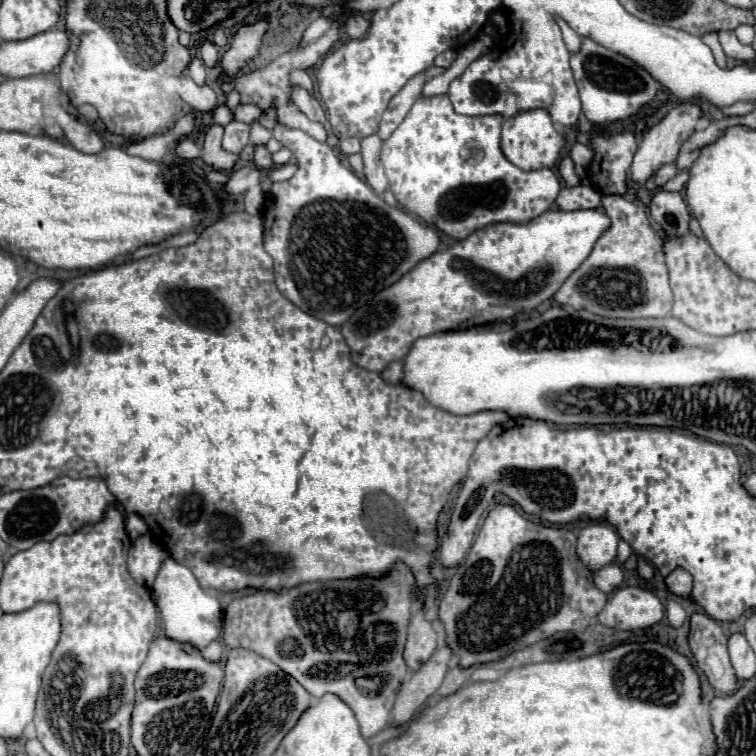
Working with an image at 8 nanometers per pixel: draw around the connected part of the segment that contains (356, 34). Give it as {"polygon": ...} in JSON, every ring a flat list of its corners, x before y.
{"polygon":[[348,16,344,22,344,30,350,38,364,38,368,28,370,28,370,22,364,16]]}

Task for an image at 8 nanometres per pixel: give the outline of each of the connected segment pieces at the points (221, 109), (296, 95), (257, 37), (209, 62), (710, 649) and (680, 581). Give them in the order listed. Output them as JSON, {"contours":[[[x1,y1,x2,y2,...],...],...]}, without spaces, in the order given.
{"contours":[[[222,102,222,104,218,104,218,108,214,108,212,116,214,116,214,122,216,122,216,124,222,124,222,126,234,120,232,110,230,110,230,108,228,108,224,102]],[[292,88,292,102,298,106,300,112,304,112,314,122,326,122,324,110,318,106,318,100,312,92,304,88]],[[256,22,254,26,244,26,238,30,238,34,232,38,232,44,222,58,222,66,228,76,238,74,240,68,246,66,246,62,258,54,266,28,268,28,266,22]],[[204,42,200,48,200,58,208,68,218,66,218,56,216,56,216,46,212,42]],[[692,614,688,640,698,666,708,676,708,682,716,688,716,692,732,696,740,688,740,682,734,676,726,648,728,640,722,634,720,626,706,614]],[[676,568,668,578,666,578,666,586,670,592,674,592,676,596,684,596,688,598,690,596,690,590,692,590,692,576,682,570,682,568]]]}

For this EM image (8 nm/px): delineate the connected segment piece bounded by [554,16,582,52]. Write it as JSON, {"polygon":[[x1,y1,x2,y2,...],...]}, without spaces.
{"polygon":[[556,16,554,18,556,20,556,24,560,26,560,30,562,30,562,36,564,36,564,44,566,44,566,48,570,50,570,52,576,52,578,48,580,48,580,42,582,42,582,38,566,24,566,20,562,20,560,16]]}

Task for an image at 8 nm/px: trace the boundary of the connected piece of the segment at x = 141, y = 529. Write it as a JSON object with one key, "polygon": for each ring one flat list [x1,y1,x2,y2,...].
{"polygon":[[126,514,124,522,126,522,126,532,128,532,128,536,132,541,148,530,146,522,138,514]]}

